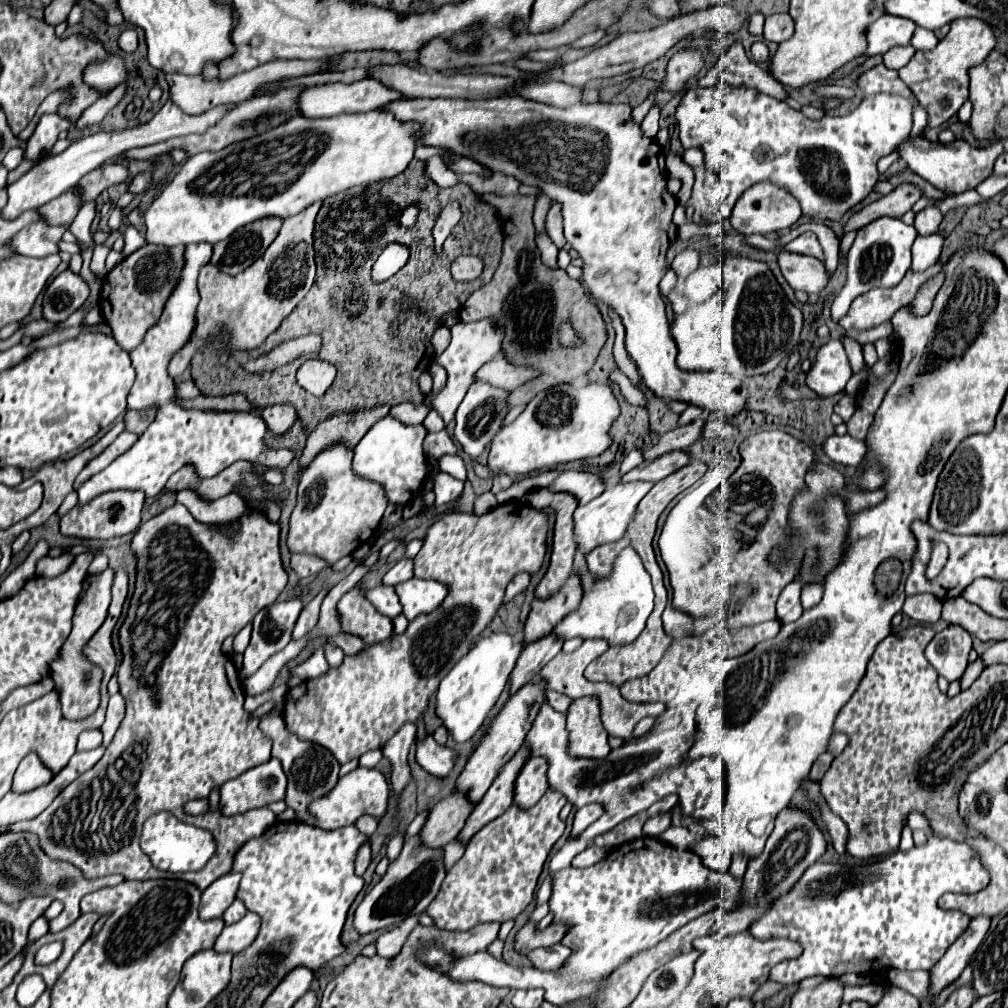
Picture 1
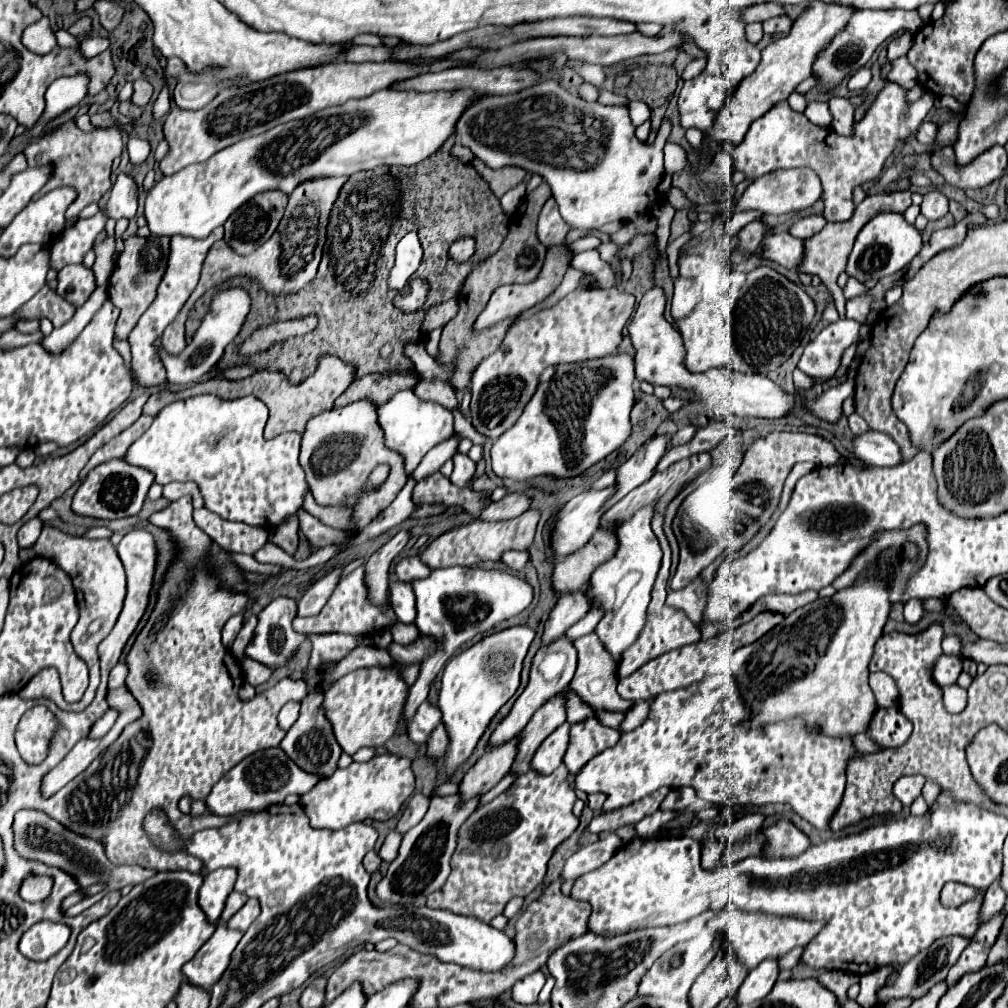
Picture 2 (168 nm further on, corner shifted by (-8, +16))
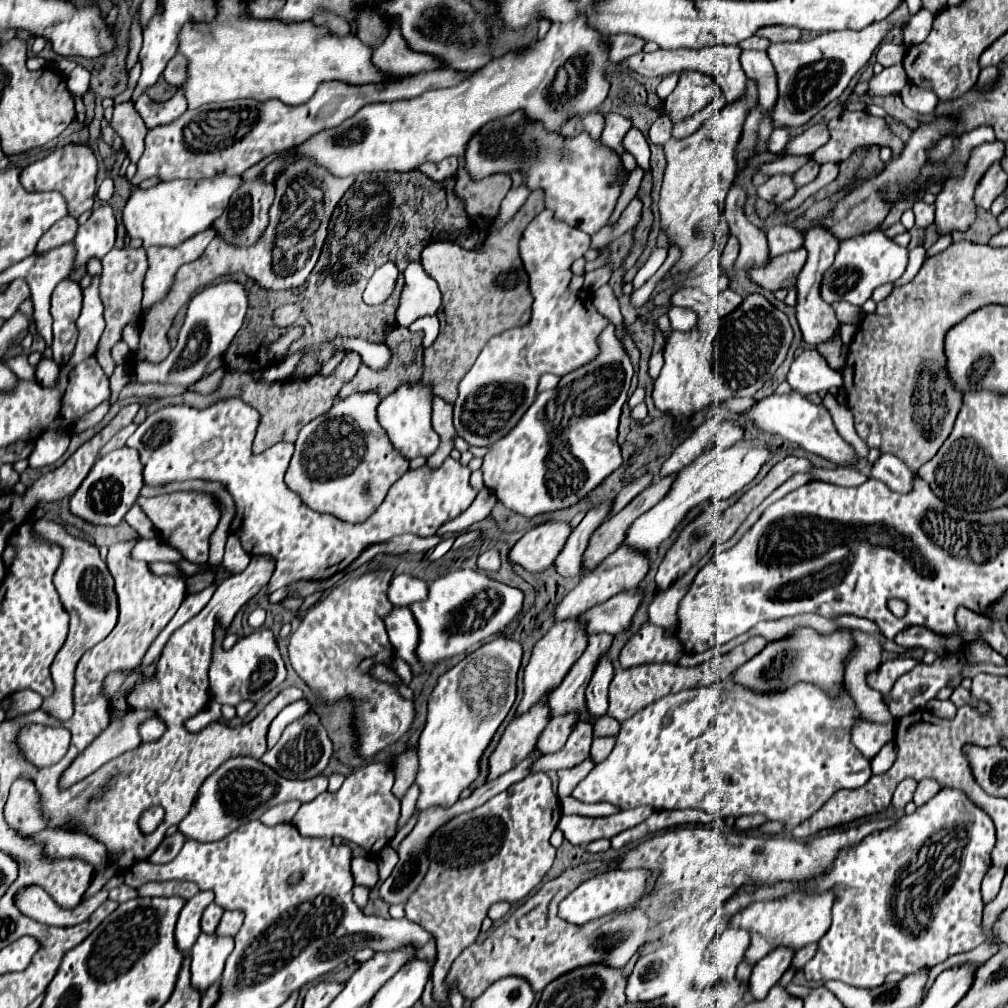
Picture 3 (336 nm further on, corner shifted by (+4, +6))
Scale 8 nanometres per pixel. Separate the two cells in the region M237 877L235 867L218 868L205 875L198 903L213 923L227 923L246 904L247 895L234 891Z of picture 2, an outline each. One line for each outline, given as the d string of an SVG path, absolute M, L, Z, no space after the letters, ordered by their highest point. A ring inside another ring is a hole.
M222 867L208 871L200 888L198 903L207 919L217 923L223 912L227 897L234 891L238 871L235 867Z
M230 892L229 897L227 897L227 901L225 902L223 912L220 916L220 921L227 923L234 914L243 908L243 905L246 904L247 900L247 895L242 894L242 892Z

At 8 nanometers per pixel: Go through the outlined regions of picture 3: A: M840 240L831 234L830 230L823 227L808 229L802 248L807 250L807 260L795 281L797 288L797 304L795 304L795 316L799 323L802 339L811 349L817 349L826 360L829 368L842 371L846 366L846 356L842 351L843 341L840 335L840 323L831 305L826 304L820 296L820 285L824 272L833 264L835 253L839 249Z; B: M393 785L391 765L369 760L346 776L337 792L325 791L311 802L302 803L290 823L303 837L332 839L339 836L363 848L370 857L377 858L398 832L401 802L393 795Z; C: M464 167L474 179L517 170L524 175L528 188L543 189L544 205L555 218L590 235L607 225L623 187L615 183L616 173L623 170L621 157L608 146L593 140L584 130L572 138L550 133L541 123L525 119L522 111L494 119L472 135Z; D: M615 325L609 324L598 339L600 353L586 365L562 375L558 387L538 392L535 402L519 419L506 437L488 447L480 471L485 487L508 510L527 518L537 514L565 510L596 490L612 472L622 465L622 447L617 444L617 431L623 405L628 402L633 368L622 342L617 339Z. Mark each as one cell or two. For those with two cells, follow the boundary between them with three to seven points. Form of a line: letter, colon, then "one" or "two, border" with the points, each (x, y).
A: two, border (839, 328), (831, 339), (822, 341), (815, 348)
B: one
C: one
D: one

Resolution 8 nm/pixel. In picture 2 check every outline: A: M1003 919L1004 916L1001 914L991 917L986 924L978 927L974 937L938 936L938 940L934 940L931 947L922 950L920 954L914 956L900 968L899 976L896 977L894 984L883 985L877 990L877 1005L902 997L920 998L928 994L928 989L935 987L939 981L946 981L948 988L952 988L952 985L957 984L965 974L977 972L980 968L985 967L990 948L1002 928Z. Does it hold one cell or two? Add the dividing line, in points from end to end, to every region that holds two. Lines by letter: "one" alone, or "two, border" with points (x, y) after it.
A: two, border (972, 937), (971, 941), (948, 970), (946, 980)

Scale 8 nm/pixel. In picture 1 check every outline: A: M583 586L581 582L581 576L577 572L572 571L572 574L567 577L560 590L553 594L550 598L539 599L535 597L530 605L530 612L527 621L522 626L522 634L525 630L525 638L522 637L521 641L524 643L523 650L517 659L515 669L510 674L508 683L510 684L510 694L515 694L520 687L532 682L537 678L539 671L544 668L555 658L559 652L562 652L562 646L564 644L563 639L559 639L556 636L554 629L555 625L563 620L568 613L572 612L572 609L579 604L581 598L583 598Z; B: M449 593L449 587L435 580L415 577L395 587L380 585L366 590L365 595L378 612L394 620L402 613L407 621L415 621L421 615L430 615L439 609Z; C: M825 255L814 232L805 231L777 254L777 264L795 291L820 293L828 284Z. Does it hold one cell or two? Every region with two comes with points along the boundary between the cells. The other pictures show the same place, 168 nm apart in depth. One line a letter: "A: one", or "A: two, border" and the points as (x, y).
A: two, border (553, 631), (551, 630), (546, 635), (524, 645)
B: two, border (394, 587), (399, 600), (402, 612)
C: two, border (784, 249), (794, 253), (809, 255), (823, 263)

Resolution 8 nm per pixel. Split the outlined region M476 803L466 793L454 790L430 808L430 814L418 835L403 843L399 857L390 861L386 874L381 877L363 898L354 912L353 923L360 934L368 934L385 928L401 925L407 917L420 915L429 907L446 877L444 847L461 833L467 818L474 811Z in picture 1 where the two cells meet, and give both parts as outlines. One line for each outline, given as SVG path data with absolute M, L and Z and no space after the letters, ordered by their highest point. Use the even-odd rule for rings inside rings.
M457 790L437 802L429 809L430 814L418 832L423 844L430 848L444 848L461 833L475 805L466 793Z
M419 835L403 843L399 857L390 861L386 874L381 877L363 898L354 912L353 923L360 934L368 934L385 928L401 925L407 917L420 915L429 907L446 877L444 848L430 848L423 844Z

